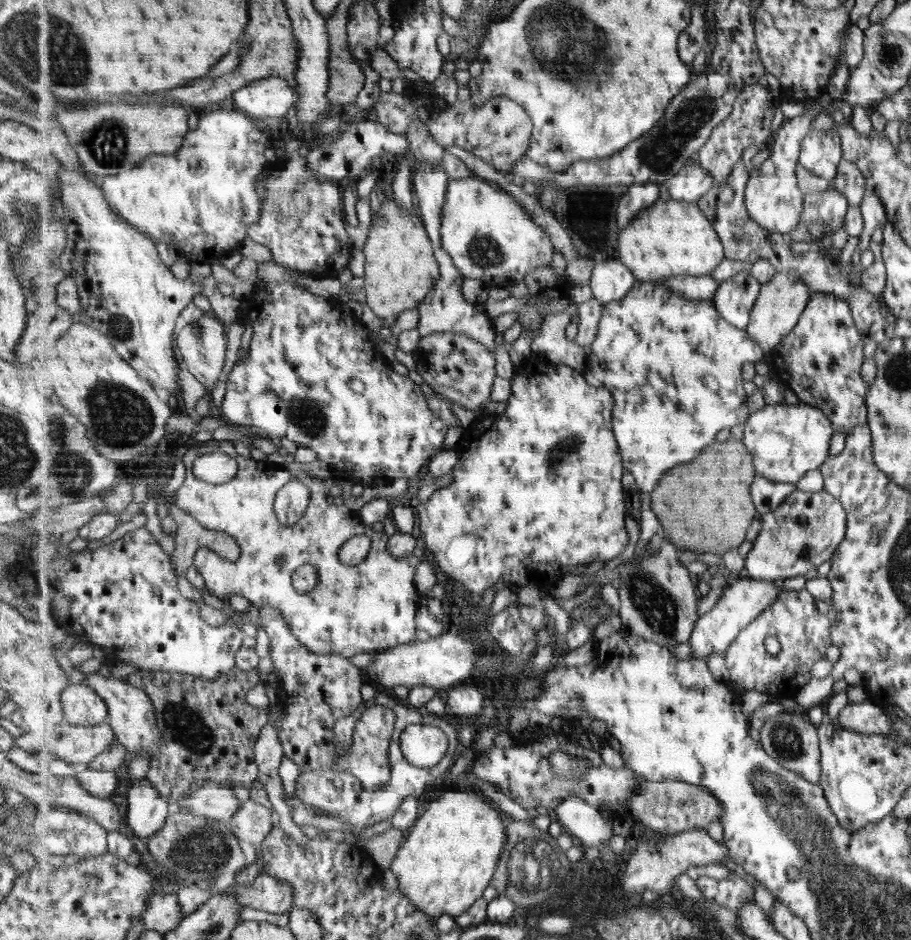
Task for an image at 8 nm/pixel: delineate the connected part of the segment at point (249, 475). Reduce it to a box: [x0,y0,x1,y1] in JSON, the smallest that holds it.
[174,437,423,660]

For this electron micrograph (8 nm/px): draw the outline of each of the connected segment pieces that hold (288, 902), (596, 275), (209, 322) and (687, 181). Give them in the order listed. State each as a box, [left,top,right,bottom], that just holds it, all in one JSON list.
[[235,873,295,914],[590,259,637,304],[177,313,227,390],[660,158,715,203]]

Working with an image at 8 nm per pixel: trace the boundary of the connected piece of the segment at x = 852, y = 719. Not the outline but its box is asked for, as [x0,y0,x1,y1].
[838,699,894,735]

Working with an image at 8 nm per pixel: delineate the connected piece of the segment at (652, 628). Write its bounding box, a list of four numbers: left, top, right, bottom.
[619,530,700,648]

